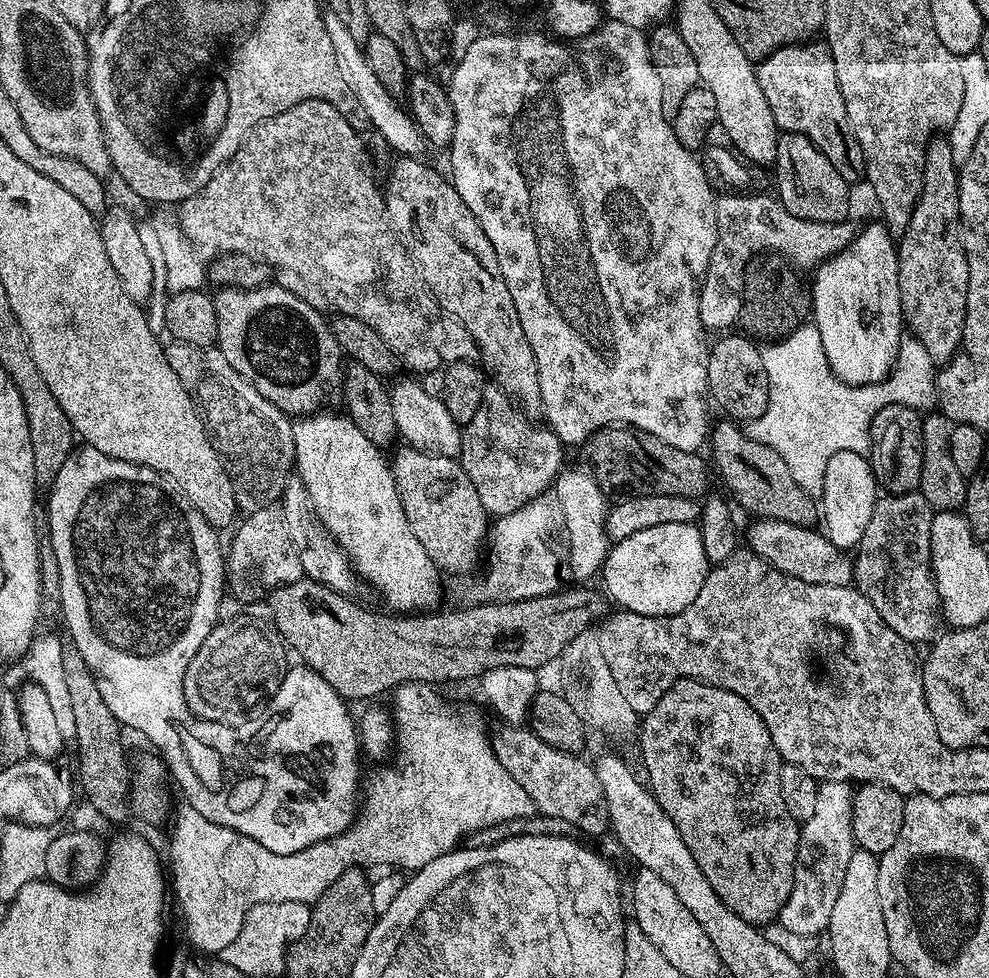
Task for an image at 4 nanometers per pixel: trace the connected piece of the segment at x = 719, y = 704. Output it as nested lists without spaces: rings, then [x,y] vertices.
[[[679,680],[674,682],[674,686],[670,686],[670,690],[666,690],[666,694],[662,694],[662,698],[658,698],[658,706],[654,706],[654,710],[643,713],[638,724],[639,736],[640,760],[644,763],[645,772],[643,775],[646,777],[652,796],[658,802],[658,806],[662,806],[670,822],[678,826],[678,834],[682,834],[682,842],[686,842],[690,854],[694,854],[694,862],[702,866],[702,874],[706,874],[718,898],[722,898],[722,902],[726,902],[726,906],[734,910],[734,914],[738,914],[738,918],[746,922],[757,926],[765,926],[764,924],[770,923],[771,920],[773,923],[779,917],[782,906],[790,898],[790,890],[794,886],[801,825],[794,818],[790,818],[786,810],[786,802],[782,802],[782,782],[780,781],[782,761],[774,746],[774,738],[770,738],[770,730],[766,730],[766,723],[762,722],[762,718],[758,718],[758,710],[754,710],[754,706],[746,702],[746,698],[738,698],[738,694],[730,690],[722,690],[718,686],[701,680]]]

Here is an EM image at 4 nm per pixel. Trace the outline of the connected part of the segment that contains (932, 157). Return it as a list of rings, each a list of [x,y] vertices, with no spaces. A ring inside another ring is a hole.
[[[933,138],[928,141],[924,155],[922,192],[904,235],[898,240],[898,290],[904,311],[907,331],[922,342],[933,365],[947,364],[961,351],[966,318],[966,294],[968,293],[968,263],[964,253],[964,238],[960,230],[960,174],[947,139]]]

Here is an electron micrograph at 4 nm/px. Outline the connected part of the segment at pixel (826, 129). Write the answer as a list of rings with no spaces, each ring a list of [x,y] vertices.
[[[801,42],[788,44],[785,48],[779,48],[771,52],[765,60],[755,65],[758,86],[762,88],[762,98],[766,98],[770,106],[770,114],[774,116],[774,122],[780,132],[793,132],[802,134],[830,158],[834,170],[842,174],[842,178],[849,186],[865,179],[864,159],[862,158],[862,146],[858,146],[858,138],[854,138],[854,130],[850,130],[850,118],[846,118],[846,102],[842,102],[842,90],[838,90],[838,74],[834,74],[834,58],[828,52],[828,45],[824,42]]]

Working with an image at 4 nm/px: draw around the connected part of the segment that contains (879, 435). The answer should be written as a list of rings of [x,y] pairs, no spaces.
[[[882,406],[872,419],[869,432],[872,472],[888,494],[915,492],[922,474],[922,416],[910,406]]]

